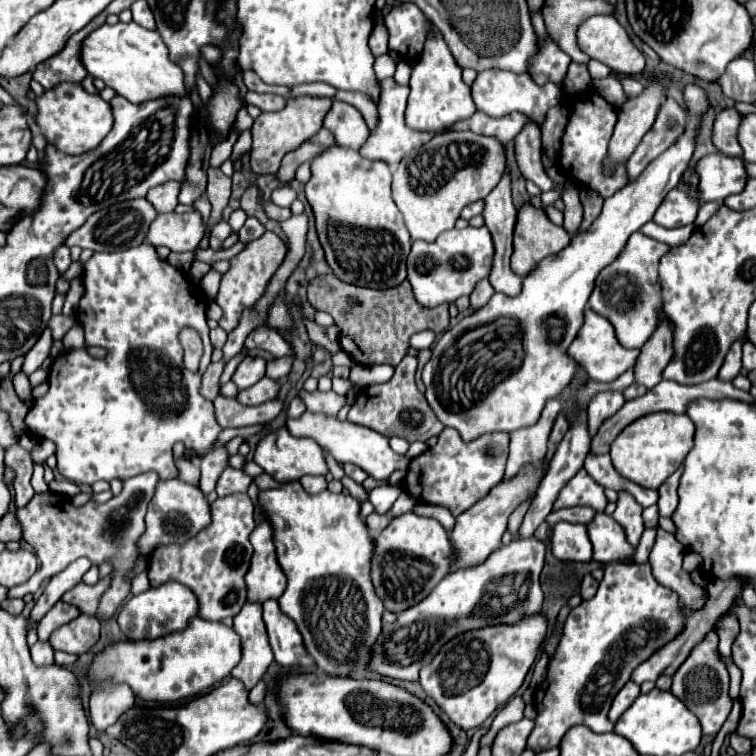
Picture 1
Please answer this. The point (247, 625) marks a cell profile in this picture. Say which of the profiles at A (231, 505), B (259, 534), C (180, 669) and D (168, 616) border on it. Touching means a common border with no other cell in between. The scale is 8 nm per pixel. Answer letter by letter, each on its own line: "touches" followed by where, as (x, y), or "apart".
A: touches (240, 609)
B: touches (254, 601)
C: touches (240, 649)
D: apart

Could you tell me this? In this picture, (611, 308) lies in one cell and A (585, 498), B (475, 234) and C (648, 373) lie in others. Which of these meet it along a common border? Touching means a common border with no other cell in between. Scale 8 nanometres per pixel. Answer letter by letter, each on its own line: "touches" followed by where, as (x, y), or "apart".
A: apart
B: apart
C: touches (652, 333)

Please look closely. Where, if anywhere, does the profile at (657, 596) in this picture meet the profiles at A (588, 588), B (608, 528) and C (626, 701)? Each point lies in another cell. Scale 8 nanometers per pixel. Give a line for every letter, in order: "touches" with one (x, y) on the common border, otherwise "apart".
A: touches (595, 592)
B: touches (613, 562)
C: touches (612, 701)

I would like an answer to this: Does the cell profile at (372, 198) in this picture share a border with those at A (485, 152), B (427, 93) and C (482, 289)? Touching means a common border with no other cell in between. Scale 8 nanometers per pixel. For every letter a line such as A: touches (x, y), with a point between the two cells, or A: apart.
A: touches (397, 207)
B: apart
C: apart

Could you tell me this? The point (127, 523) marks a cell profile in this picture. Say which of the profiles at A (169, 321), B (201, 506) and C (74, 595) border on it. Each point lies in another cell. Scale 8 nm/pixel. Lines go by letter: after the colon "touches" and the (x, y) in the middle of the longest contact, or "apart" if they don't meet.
A: touches (143, 473)
B: touches (144, 519)
C: touches (101, 594)

